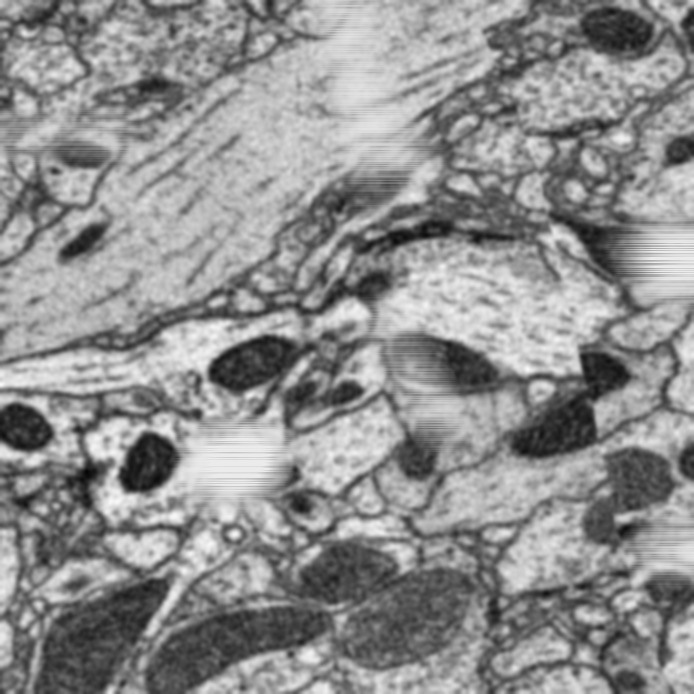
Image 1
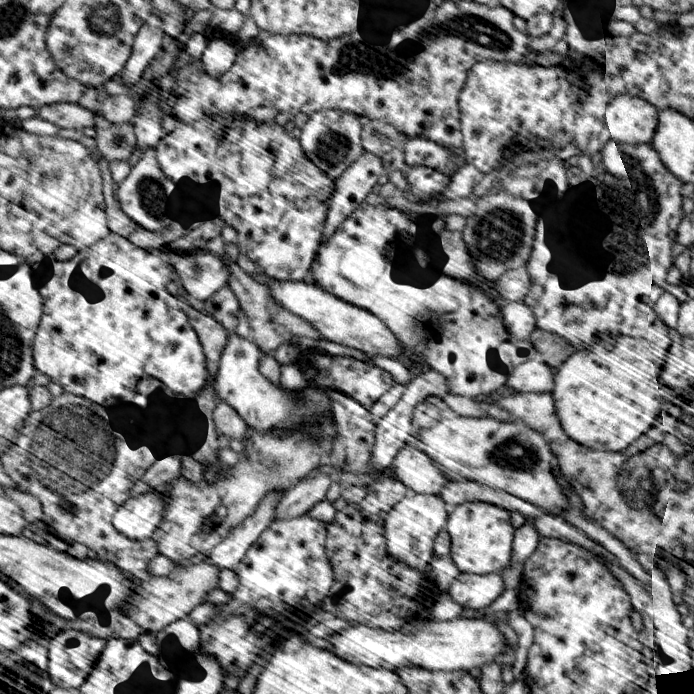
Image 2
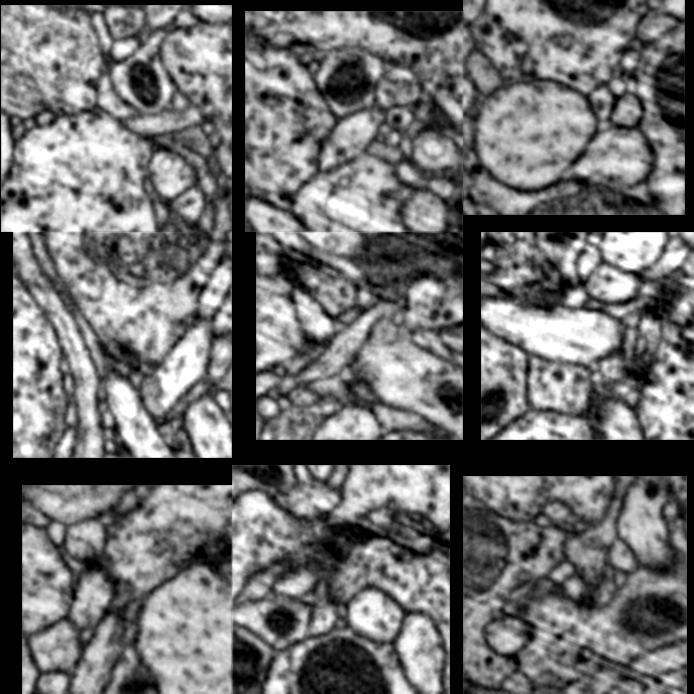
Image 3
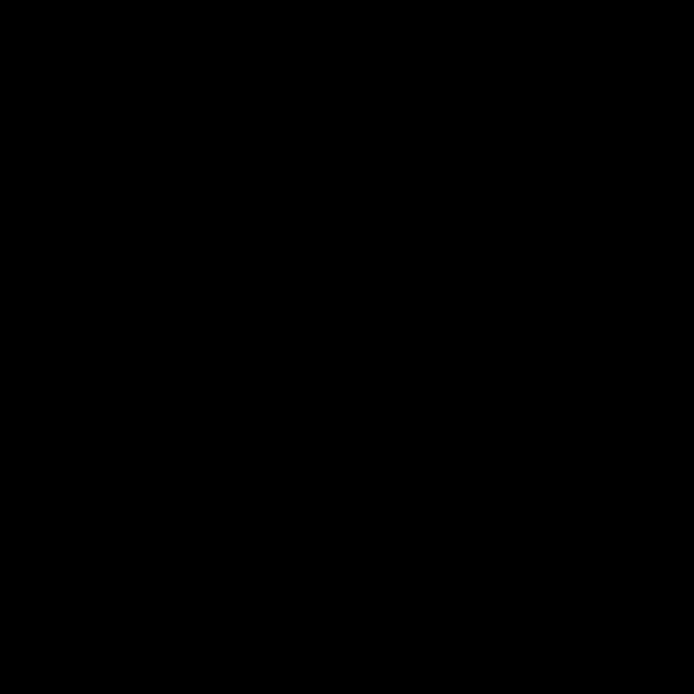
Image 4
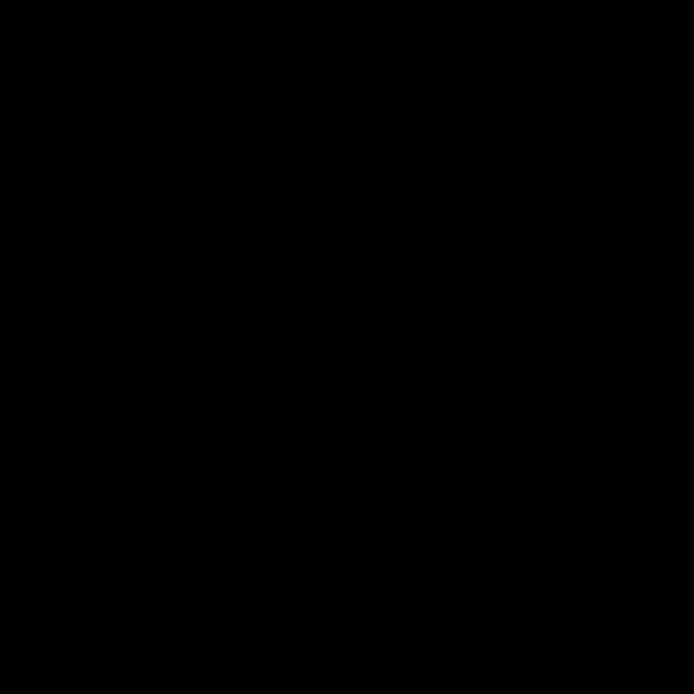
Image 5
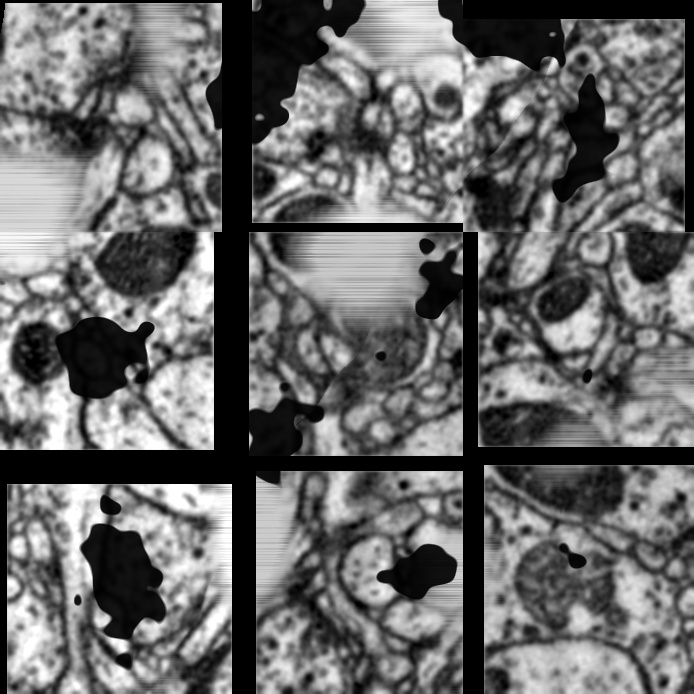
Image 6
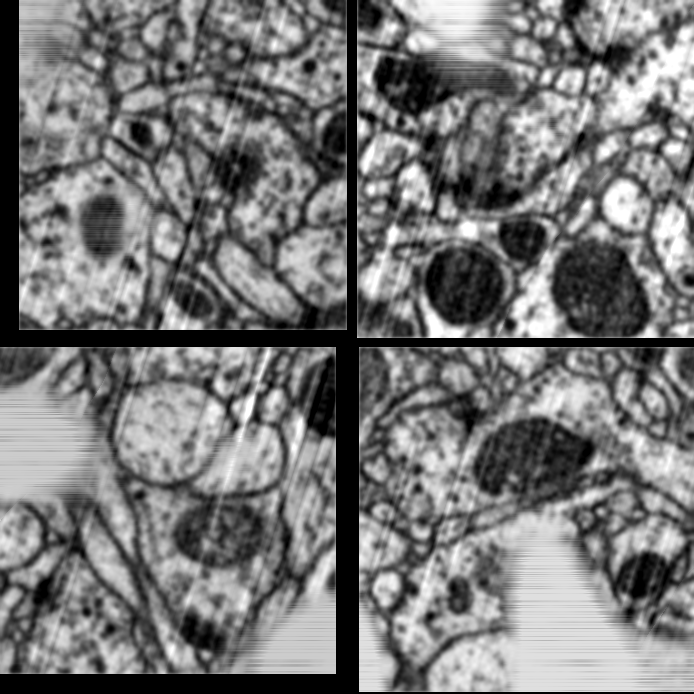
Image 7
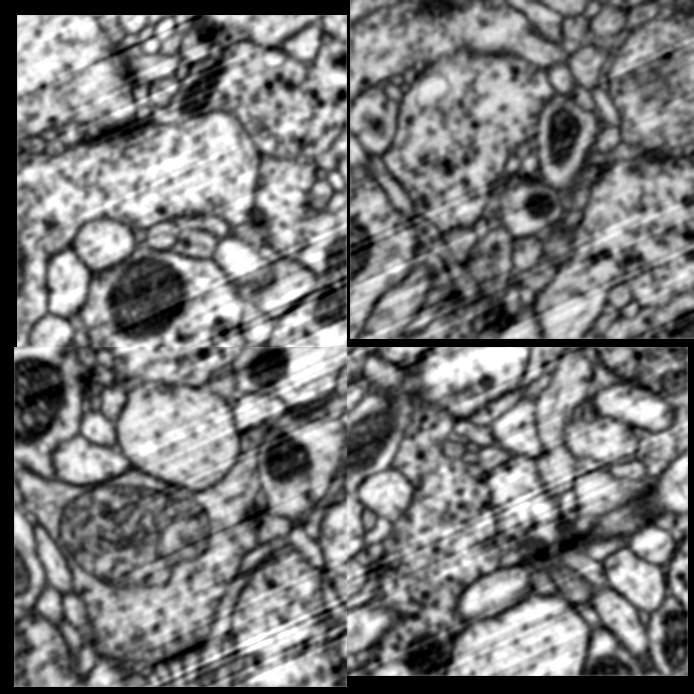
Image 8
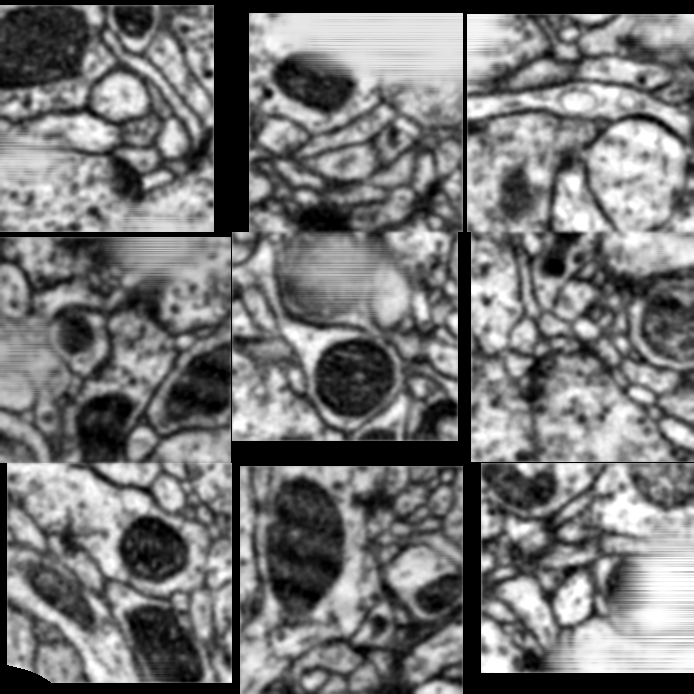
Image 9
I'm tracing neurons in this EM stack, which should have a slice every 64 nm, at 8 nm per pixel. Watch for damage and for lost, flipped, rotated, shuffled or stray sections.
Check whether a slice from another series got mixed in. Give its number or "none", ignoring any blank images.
1

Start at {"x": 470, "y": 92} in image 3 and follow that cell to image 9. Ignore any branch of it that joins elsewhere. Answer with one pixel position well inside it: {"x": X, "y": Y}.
{"x": 236, "y": 325}

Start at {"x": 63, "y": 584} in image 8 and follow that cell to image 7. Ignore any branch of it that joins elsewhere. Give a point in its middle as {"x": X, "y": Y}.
{"x": 275, "y": 608}

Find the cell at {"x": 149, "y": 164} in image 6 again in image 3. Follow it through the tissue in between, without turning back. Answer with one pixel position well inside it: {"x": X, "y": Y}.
{"x": 373, "y": 614}

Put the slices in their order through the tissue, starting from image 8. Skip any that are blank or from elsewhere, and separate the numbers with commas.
8, 2, 3, 7, 9, 6

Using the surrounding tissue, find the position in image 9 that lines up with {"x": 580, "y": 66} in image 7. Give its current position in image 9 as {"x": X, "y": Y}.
{"x": 534, "y": 349}

